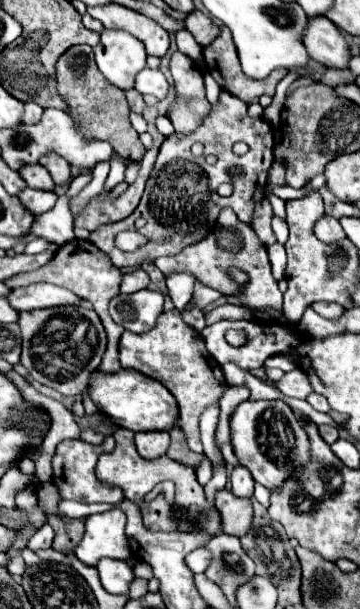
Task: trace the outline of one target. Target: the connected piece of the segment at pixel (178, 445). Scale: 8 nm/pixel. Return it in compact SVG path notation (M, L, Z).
M171 428L169 436L171 436L171 446L167 450L169 458L173 458L185 466L191 466L191 468L197 468L203 462L203 454L195 454L189 450L185 434L181 428Z

